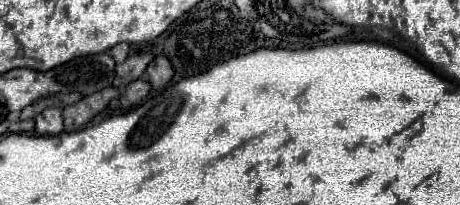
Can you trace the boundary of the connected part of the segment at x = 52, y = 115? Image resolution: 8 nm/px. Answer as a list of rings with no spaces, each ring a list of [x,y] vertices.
[[[47,108],[43,110],[37,118],[37,132],[43,136],[55,136],[63,132],[63,118],[61,118],[61,108]]]

